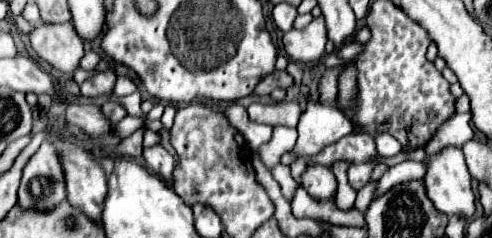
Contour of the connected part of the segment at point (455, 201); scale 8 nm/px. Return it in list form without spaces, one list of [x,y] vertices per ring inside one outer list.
[[[447,147],[441,153],[429,157],[429,171],[423,177],[425,187],[427,187],[427,195],[429,199],[435,203],[435,207],[445,213],[445,215],[459,215],[461,219],[469,221],[475,213],[475,193],[471,187],[471,175],[467,171],[465,165],[465,157],[463,151],[457,147]]]

